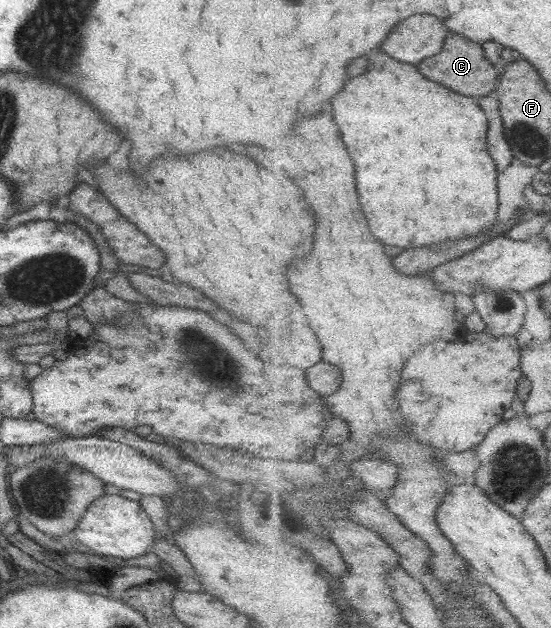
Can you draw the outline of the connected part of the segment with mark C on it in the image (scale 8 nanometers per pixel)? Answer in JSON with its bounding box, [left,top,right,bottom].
[417,31,502,98]

